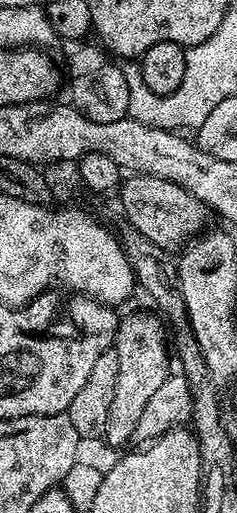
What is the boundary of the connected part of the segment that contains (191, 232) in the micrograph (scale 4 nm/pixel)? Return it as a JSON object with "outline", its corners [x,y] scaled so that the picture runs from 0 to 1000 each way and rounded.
{"outline":[[[549,339],[502,366],[506,380],[511,404],[527,409],[515,411],[523,425],[540,427],[553,439],[570,439],[570,446],[586,446],[586,454],[603,454],[603,462],[620,462],[637,478],[671,478],[671,485],[688,485],[700,493],[759,491],[781,476],[869,448],[865,433],[890,425],[890,413],[857,392],[840,392],[789,368],[650,341]]]}

